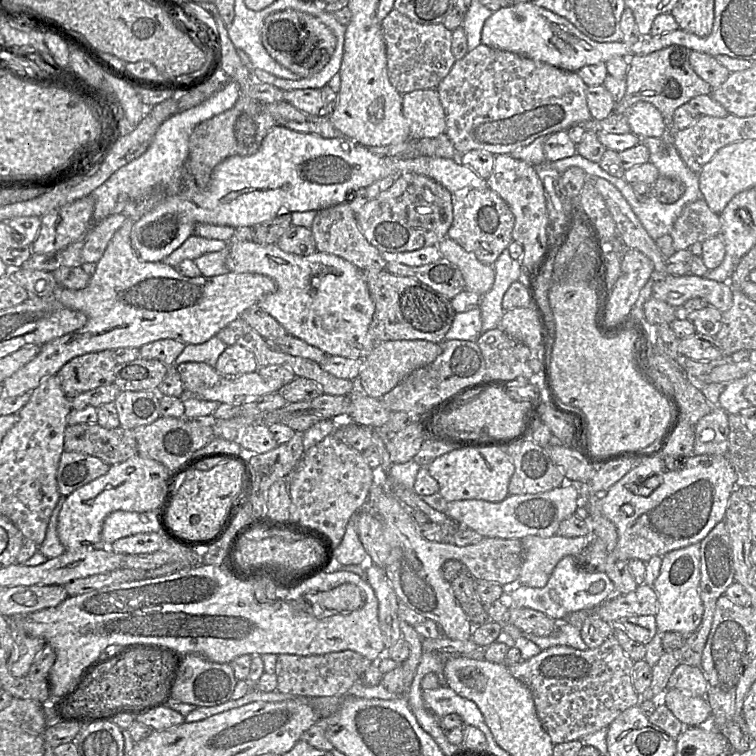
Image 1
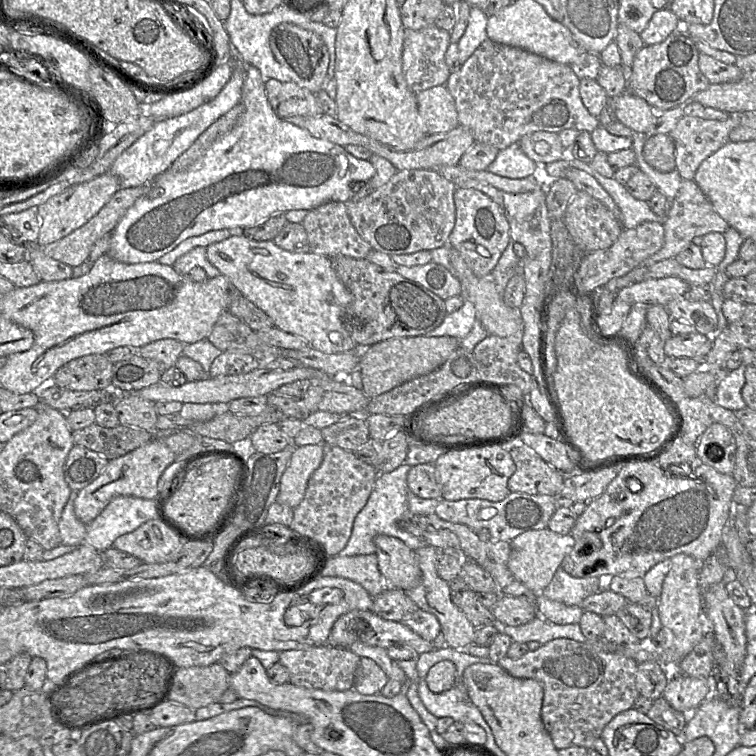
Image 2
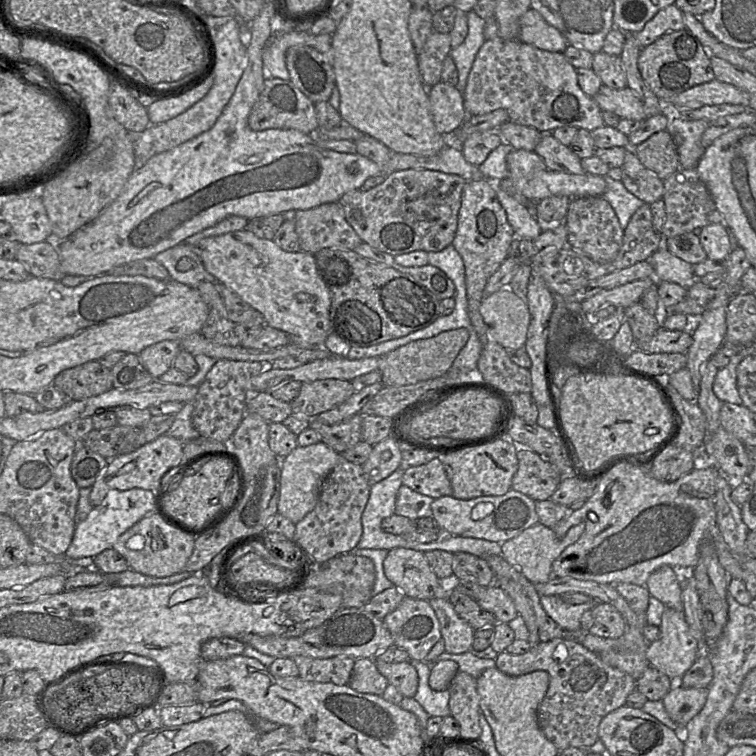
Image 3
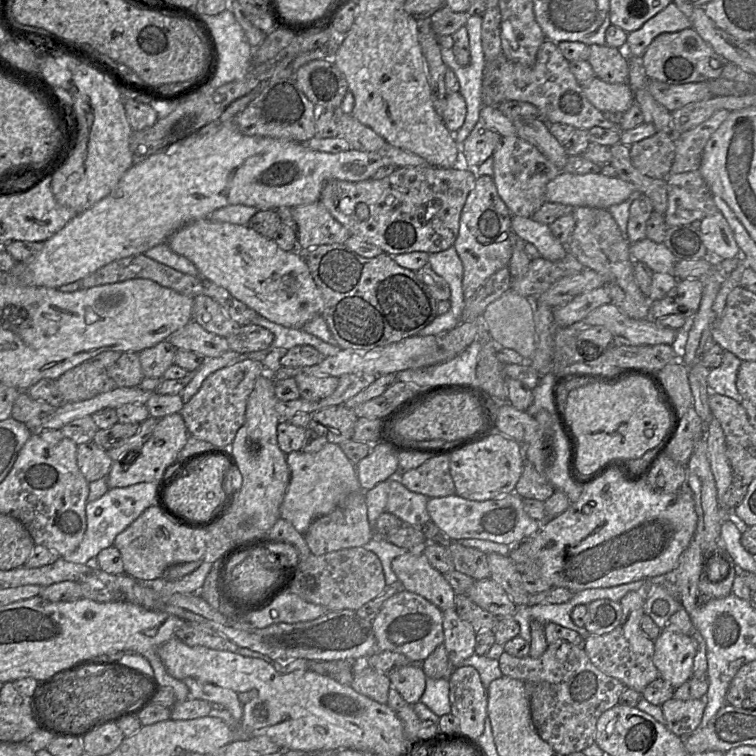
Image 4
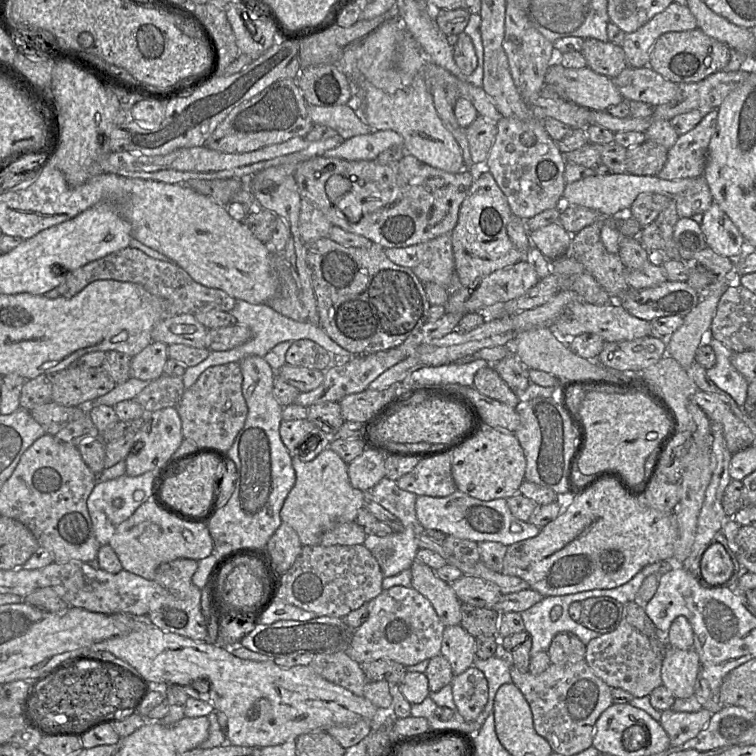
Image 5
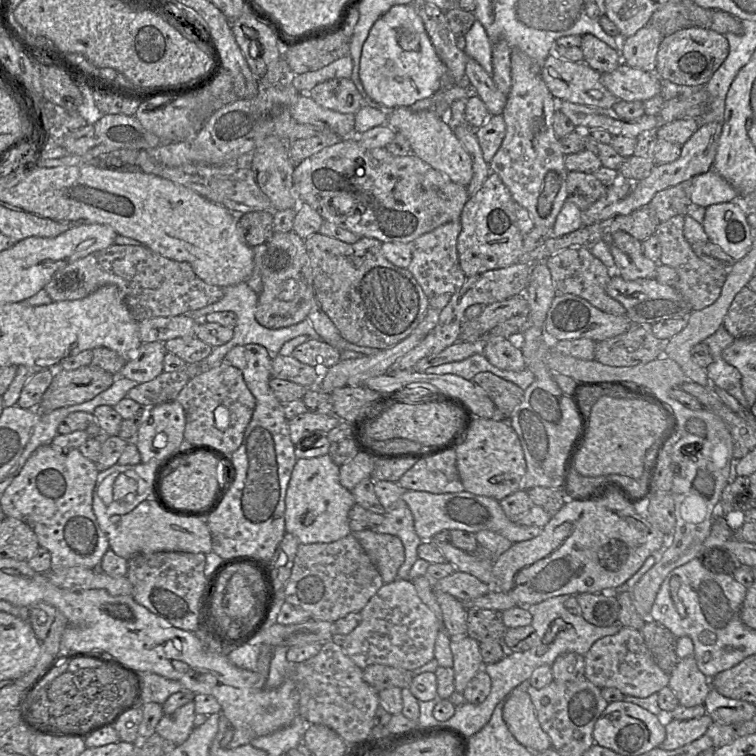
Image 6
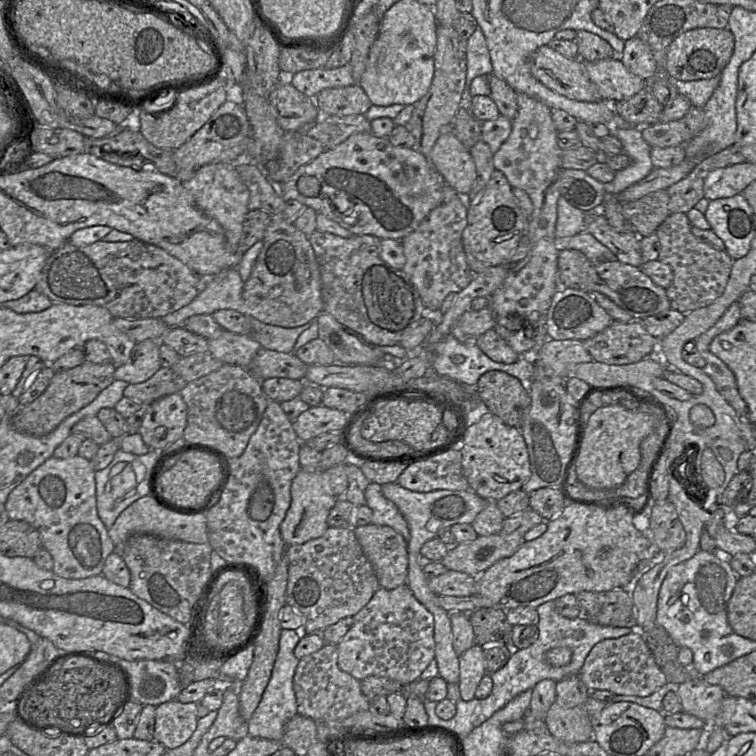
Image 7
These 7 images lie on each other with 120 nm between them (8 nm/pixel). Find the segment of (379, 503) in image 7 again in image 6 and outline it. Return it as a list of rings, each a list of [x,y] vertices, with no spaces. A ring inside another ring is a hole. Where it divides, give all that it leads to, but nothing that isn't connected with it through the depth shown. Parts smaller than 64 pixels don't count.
[[[375,481],[375,493],[385,509],[384,521],[372,530],[397,536],[404,546],[405,559],[398,570],[398,579],[407,579],[409,571],[418,558],[417,549],[423,540],[414,528],[414,519],[410,508],[403,499],[406,491],[397,482]]]

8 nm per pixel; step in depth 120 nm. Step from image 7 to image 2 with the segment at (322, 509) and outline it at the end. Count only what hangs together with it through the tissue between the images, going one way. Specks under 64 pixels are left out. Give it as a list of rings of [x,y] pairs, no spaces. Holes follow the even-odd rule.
[[[322,444],[296,447],[282,474],[276,501],[293,509],[297,507],[304,498],[311,475],[322,460]]]

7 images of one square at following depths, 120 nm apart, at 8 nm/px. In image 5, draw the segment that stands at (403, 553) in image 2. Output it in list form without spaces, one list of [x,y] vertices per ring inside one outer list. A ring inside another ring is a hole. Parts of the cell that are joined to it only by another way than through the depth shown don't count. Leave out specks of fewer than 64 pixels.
[[[415,560],[411,567],[411,587],[426,597],[445,626],[461,623],[461,604],[456,593],[426,564]]]

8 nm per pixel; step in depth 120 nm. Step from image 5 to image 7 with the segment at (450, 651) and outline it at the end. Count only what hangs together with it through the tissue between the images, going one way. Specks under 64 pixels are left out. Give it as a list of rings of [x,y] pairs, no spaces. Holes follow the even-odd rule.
[[[475,644],[459,655],[459,691],[461,699],[470,701],[475,698],[476,689],[486,674],[483,647]]]

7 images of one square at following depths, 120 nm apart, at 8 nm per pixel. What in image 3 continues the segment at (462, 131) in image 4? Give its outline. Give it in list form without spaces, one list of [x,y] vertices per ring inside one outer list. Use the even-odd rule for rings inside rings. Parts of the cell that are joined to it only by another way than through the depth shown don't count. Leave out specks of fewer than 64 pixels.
[[[473,10],[469,11],[466,15],[468,22],[467,36],[461,45],[452,49],[449,53],[449,56],[453,59],[457,67],[458,82],[456,88],[461,93],[463,93],[466,87],[475,57],[486,41],[484,37],[486,21],[479,17]]]

